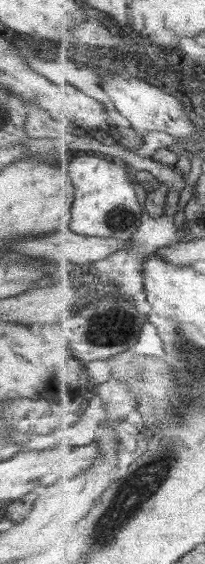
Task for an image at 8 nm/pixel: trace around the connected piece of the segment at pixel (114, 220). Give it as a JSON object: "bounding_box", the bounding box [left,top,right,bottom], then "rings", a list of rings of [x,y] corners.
{"bounding_box":[56,149,142,238],"rings":[[[81,149],[68,164],[61,162],[56,167],[59,167],[60,172],[65,172],[67,168],[72,184],[76,187],[69,229],[84,236],[108,238],[114,236],[115,232],[133,235],[140,228],[142,206],[132,185],[136,181],[128,164]]]}

